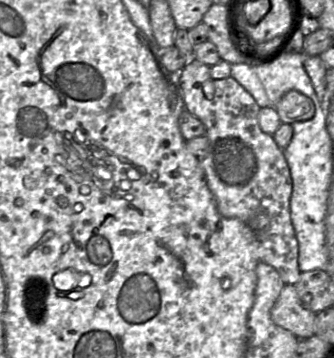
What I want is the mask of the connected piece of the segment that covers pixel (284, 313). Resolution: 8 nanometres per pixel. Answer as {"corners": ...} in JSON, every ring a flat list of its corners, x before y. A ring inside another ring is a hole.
{"corners":[[285,284,271,309,272,321,298,339,315,335,316,314,302,305,296,287,292,284]]}

